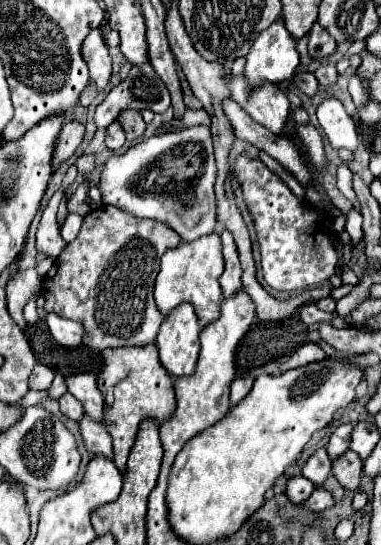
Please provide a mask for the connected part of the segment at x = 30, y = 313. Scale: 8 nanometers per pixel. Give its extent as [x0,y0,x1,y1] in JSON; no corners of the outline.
[24,293,40,325]

